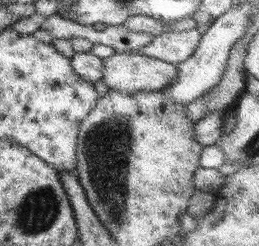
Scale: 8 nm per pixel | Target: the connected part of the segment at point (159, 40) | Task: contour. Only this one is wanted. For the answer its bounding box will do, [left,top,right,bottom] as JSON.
[137,28,202,65]

